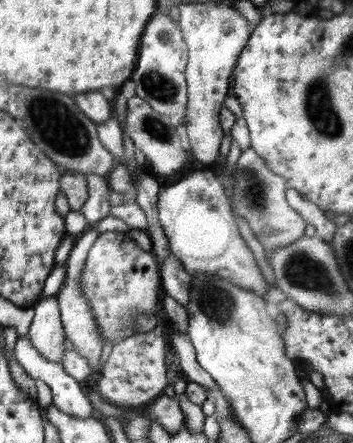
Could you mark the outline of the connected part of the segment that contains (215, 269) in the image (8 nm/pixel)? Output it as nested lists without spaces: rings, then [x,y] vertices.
[[[218,170],[192,172],[178,182],[163,185],[158,193],[159,223],[164,229],[169,249],[182,263],[188,275],[216,275],[238,288],[266,297],[269,286],[254,256],[241,238],[228,192],[218,179]]]

